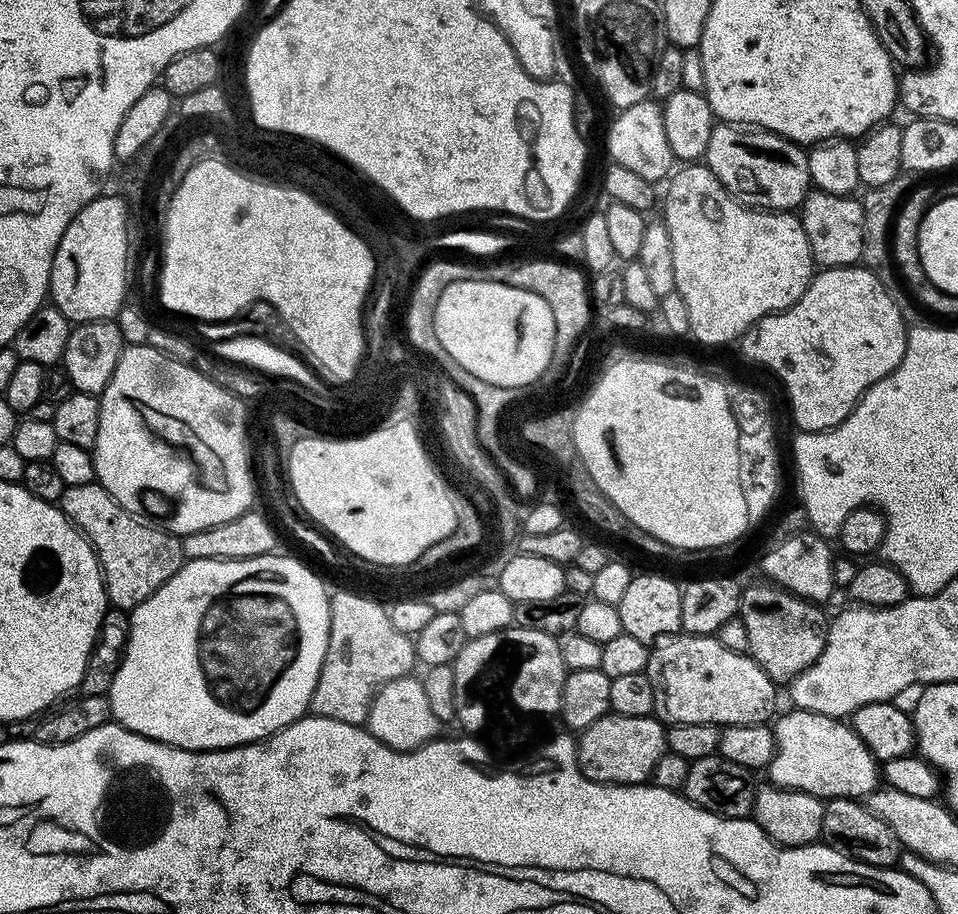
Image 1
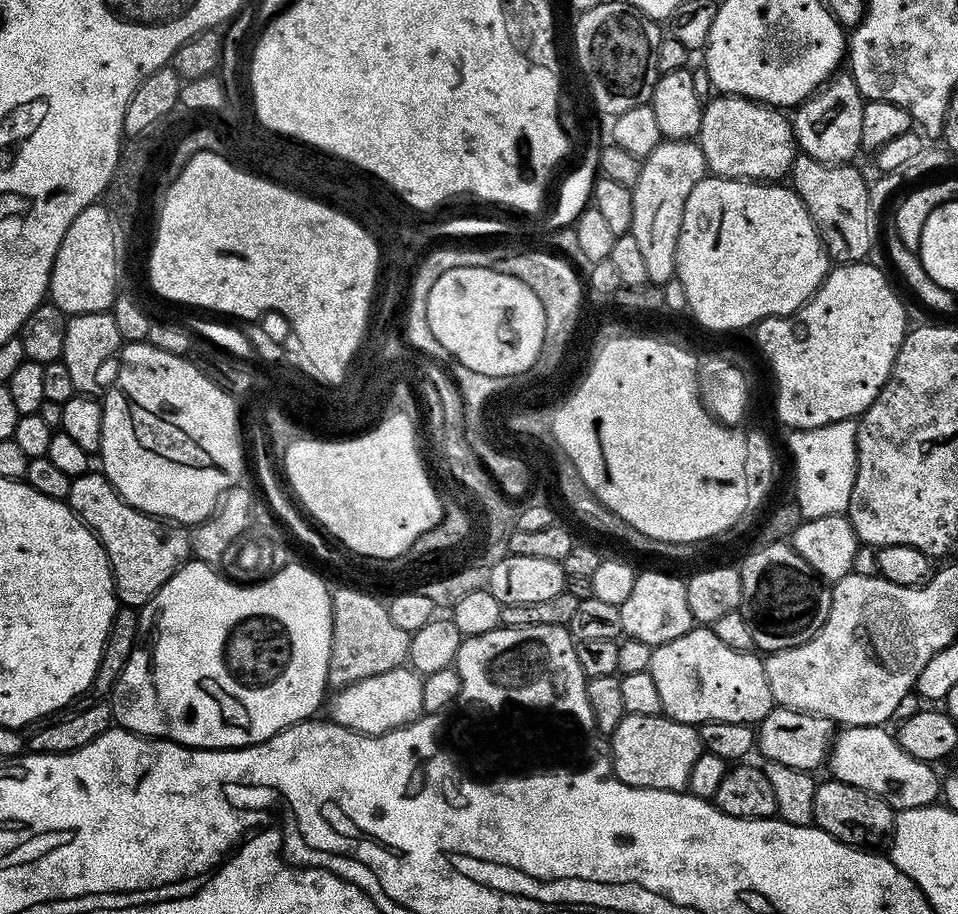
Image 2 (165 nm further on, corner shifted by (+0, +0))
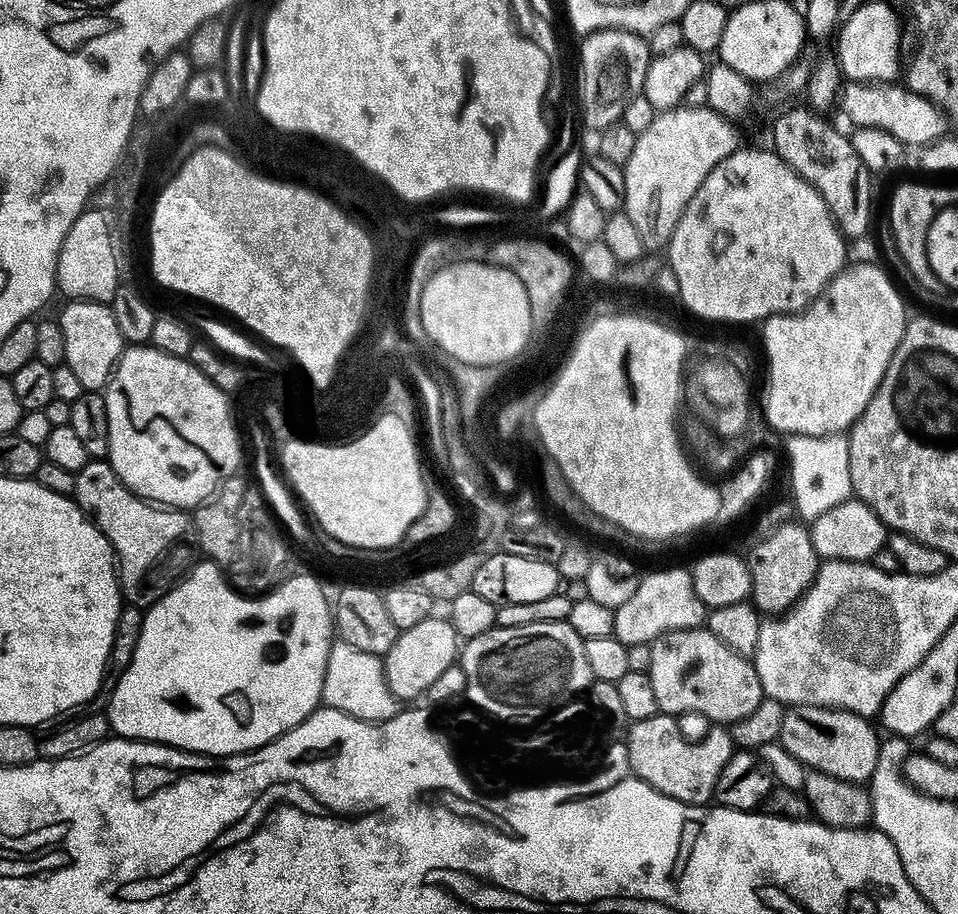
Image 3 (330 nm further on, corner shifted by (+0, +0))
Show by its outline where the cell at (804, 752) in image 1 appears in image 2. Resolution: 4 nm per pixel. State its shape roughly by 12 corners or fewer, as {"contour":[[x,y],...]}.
{"contour":[[844,726],[831,779],[893,810],[937,803],[942,780],[884,726]]}

